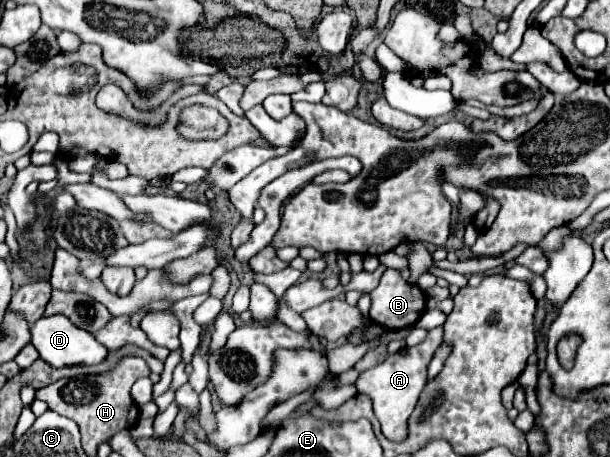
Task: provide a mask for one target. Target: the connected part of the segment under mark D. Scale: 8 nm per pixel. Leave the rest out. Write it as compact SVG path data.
M55 314L55 316L49 316L49 318L39 318L39 322L35 322L31 326L31 342L33 346L37 348L39 356L55 366L55 368L65 368L65 366L95 366L95 364L101 364L109 350L97 342L97 338L83 330L83 328L77 328L67 316L63 314Z

